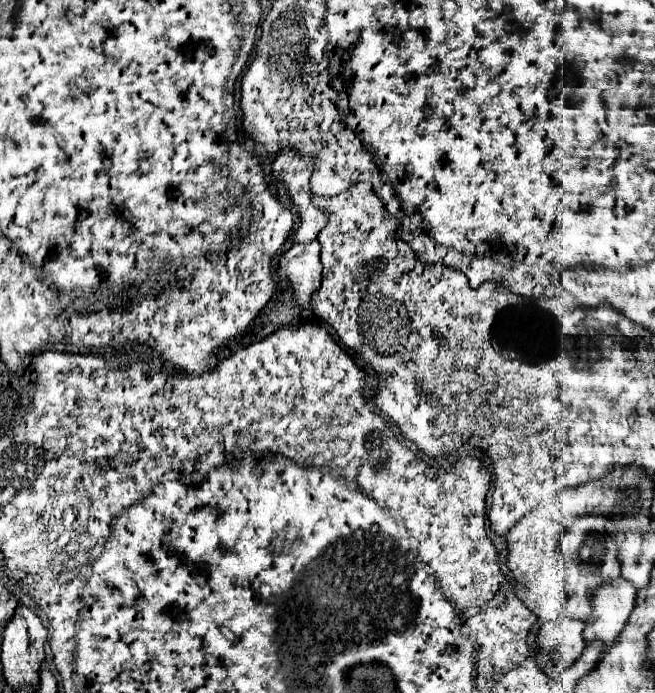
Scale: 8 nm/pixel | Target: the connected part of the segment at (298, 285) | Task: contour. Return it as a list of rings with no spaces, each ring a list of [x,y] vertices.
[[[319,241],[307,245],[293,245],[279,257],[277,273],[291,283],[293,295],[301,307],[309,307],[311,295],[321,285],[321,261],[319,261]]]

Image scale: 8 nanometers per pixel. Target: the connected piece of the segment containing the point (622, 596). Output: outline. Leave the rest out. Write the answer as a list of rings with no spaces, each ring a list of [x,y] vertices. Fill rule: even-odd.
[[[619,579],[613,587],[599,589],[593,597],[595,621],[589,621],[583,637],[587,643],[599,643],[603,649],[611,647],[625,627],[633,607],[637,591],[625,579]]]

